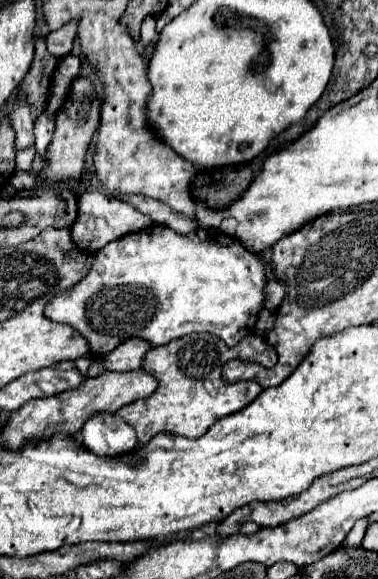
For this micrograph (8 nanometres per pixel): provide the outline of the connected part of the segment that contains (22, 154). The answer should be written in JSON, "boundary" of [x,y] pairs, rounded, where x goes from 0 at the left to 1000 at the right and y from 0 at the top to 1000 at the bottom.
{"boundary":[[[90,252],[85,256],[63,256],[63,259],[48,259],[48,266],[42,266],[42,287],[53,294],[79,294],[85,276],[90,276],[90,266],[95,266]]]}

